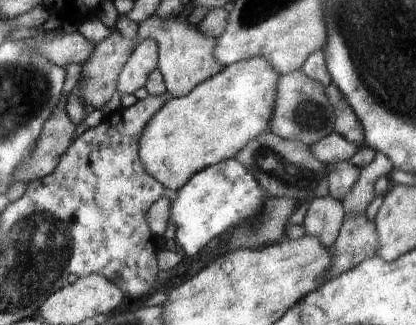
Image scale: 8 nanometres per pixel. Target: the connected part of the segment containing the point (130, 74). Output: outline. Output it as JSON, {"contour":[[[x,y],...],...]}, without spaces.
{"contour":[[[153,39],[138,43],[119,73],[116,91],[120,95],[133,94],[146,85],[148,76],[157,68],[159,49]]]}

